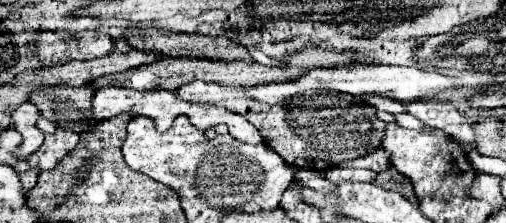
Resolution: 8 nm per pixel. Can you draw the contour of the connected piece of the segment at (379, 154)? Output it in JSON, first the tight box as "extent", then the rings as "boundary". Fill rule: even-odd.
{"extent":[344,150,392,172],"boundary":[[[376,150],[372,152],[372,156],[364,156],[360,160],[352,160],[348,164],[344,164],[346,168],[368,168],[368,170],[374,170],[374,172],[382,172],[382,170],[388,170],[392,166],[390,154],[386,150]]]}

